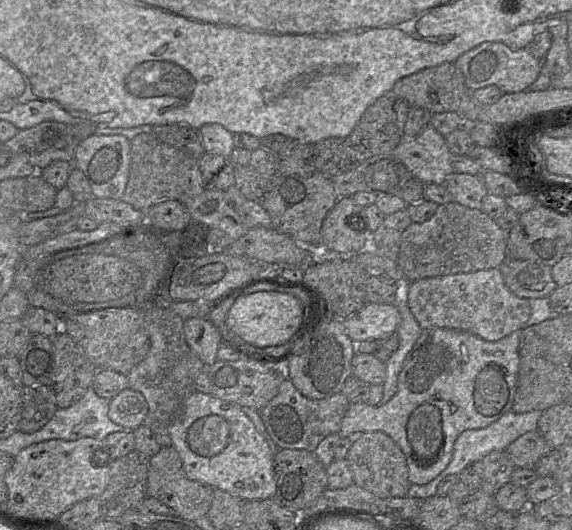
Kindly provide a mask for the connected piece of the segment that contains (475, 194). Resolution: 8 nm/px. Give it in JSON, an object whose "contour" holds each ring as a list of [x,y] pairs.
{"contour":[[[453,172],[444,182],[451,195],[451,202],[463,206],[480,209],[481,202],[486,196],[487,188],[481,175]]]}

